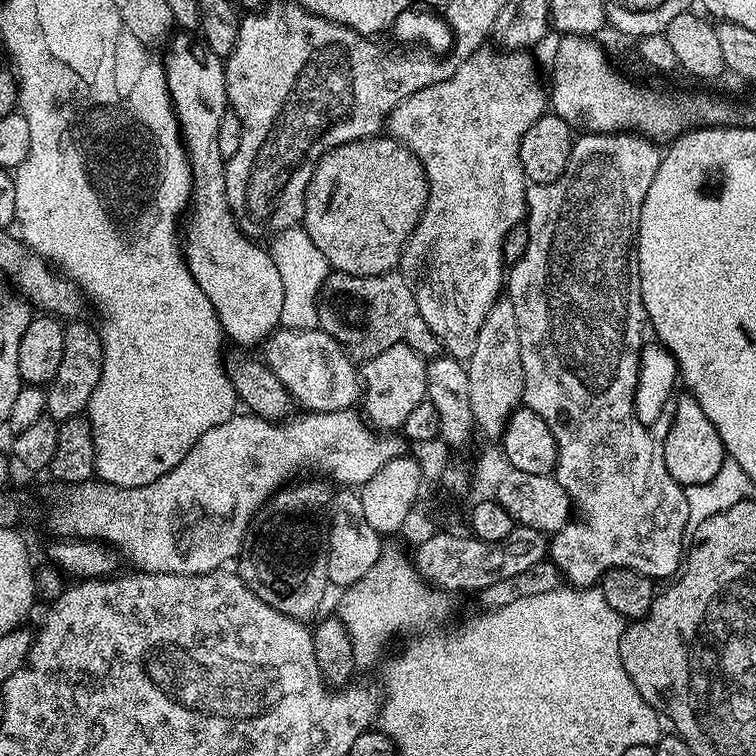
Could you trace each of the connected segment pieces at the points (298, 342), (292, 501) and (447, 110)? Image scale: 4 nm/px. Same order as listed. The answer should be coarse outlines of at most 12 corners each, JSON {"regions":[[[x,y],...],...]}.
{"regions":[[[281,327],[263,359],[301,409],[362,396],[347,348],[316,328]],[[304,478],[253,516],[238,575],[311,621],[330,592],[333,485]],[[485,46],[387,131],[428,201],[398,268],[449,357],[474,354],[525,219],[520,143],[550,108]]]}

